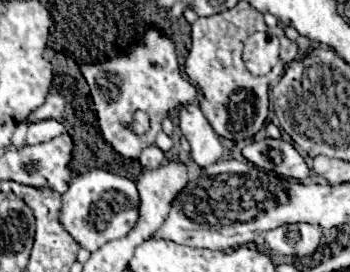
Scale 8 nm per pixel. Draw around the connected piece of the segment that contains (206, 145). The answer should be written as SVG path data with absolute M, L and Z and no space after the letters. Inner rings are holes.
M187 104L179 112L179 128L191 144L191 156L201 166L207 168L223 156L223 146L215 130L209 126L197 104Z

